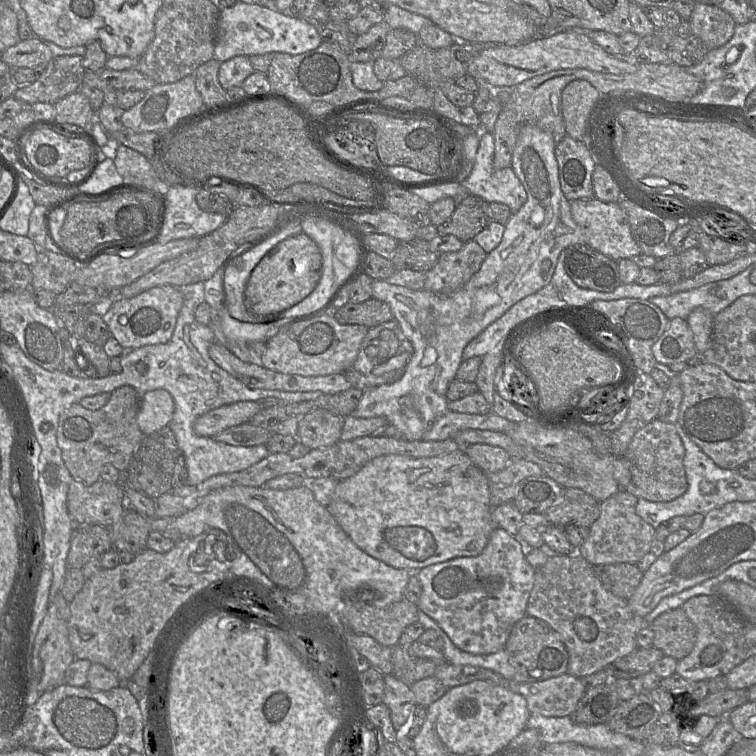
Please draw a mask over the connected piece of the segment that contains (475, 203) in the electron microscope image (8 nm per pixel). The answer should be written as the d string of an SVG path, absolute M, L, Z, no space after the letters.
M466 193L457 201L452 216L436 227L438 235L454 235L462 242L473 240L489 223L489 203Z

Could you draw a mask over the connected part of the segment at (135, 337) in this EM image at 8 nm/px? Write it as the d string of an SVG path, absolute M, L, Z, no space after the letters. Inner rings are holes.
M161 285L151 288L128 299L114 299L110 305L93 304L95 312L101 315L114 336L124 349L166 343L170 340L177 317L184 303L179 287Z

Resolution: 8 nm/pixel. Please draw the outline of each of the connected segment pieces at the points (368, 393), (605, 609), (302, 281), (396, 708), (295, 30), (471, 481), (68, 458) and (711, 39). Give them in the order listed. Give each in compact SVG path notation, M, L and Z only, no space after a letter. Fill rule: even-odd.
M523 124L512 153L511 168L522 183L527 194L524 205L513 213L505 224L499 245L487 254L479 271L459 290L452 294L435 294L422 290L392 285L385 280L374 280L372 298L389 305L393 319L412 344L413 355L404 375L395 383L371 387L363 391L352 415L356 418L385 417L389 425L401 432L401 439L419 441L434 422L448 411L446 392L451 381L456 379L462 362L462 353L469 342L491 323L500 318L515 303L545 287L553 276L560 253L571 245L587 245L582 228L573 220L570 201L564 196L558 177L555 157L556 142L550 132L535 124Z
M576 550L571 554L550 554L548 560L536 569L526 613L545 621L560 635L569 654L567 672L576 677L605 669L610 663L635 651L638 632L648 626L644 617L631 610L626 599L614 595L602 585L595 575L594 566Z
M305 233L280 242L253 269L244 292L246 309L257 316L278 316L305 299L317 286L322 274L322 256L317 244Z
M384 675L382 703L389 708L392 725L396 731L408 720L417 705L411 687L393 675Z
M236 2L232 7L220 9L214 59L224 62L236 56L250 57L277 52L298 55L316 49L322 41L317 27L290 12L280 12L271 5Z
M464 449L437 457L378 456L353 476L338 482L327 510L368 555L393 568L410 572L457 557L478 556L496 527L492 520L493 507L486 473L471 461Z
M124 385L113 390L108 402L98 410L89 410L74 403L61 414L57 443L73 479L92 485L100 480L100 472L105 464L112 464L125 474L134 451L144 437L137 424L140 401L139 392L130 385Z
M696 3L688 20L691 34L713 50L725 45L733 36L736 23L719 5Z

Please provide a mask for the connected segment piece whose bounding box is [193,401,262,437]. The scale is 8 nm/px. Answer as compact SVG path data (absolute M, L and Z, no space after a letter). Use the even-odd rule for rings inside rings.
M254 401L223 405L199 416L193 424L193 429L199 436L212 437L225 429L248 423L260 410L260 402Z

